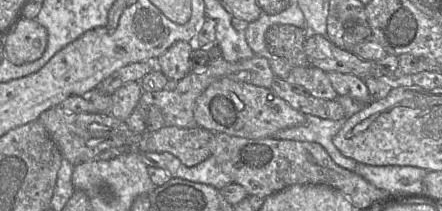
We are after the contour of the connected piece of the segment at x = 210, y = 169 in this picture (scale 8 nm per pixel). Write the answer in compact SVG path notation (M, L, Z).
M213 155L193 167L182 164L176 173L176 177L195 183L207 184L218 190L233 183L232 178L222 171Z

